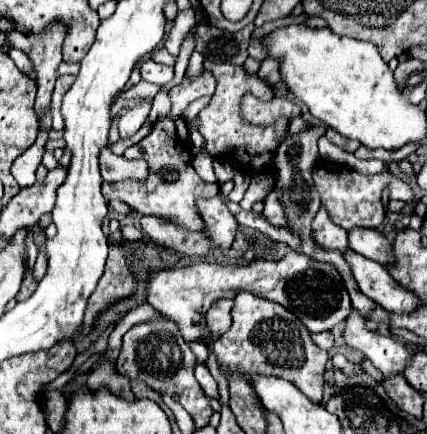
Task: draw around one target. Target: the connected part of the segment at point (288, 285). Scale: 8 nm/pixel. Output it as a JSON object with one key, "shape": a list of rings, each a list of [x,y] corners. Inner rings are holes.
{"shape":[[[289,252],[287,256],[283,256],[281,260],[255,260],[249,266],[223,266],[223,264],[211,264],[211,262],[197,262],[185,268],[169,268],[169,270],[155,270],[149,272],[147,278],[147,302],[159,310],[165,318],[171,318],[177,322],[181,336],[191,342],[191,340],[201,340],[201,336],[207,332],[205,328],[205,312],[209,310],[209,306],[219,300],[219,298],[235,298],[239,292],[251,292],[259,298],[277,302],[281,306],[285,306],[287,310],[291,310],[305,326],[309,332],[323,332],[323,330],[331,330],[333,326],[341,324],[353,310],[349,294],[343,286],[343,280],[339,276],[339,272],[335,270],[335,266],[329,266],[325,262],[317,262],[313,258],[309,258],[303,252]]]}

